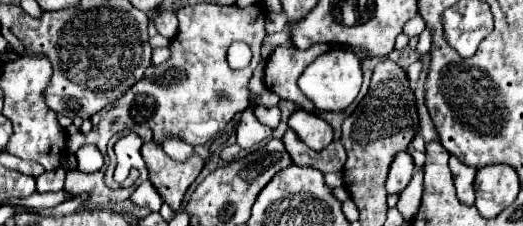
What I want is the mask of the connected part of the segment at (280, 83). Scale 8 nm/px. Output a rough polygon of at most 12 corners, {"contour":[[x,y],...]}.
{"contour":[[329,49],[273,52],[265,64],[265,86],[279,98],[315,106],[297,88],[297,78]]}

